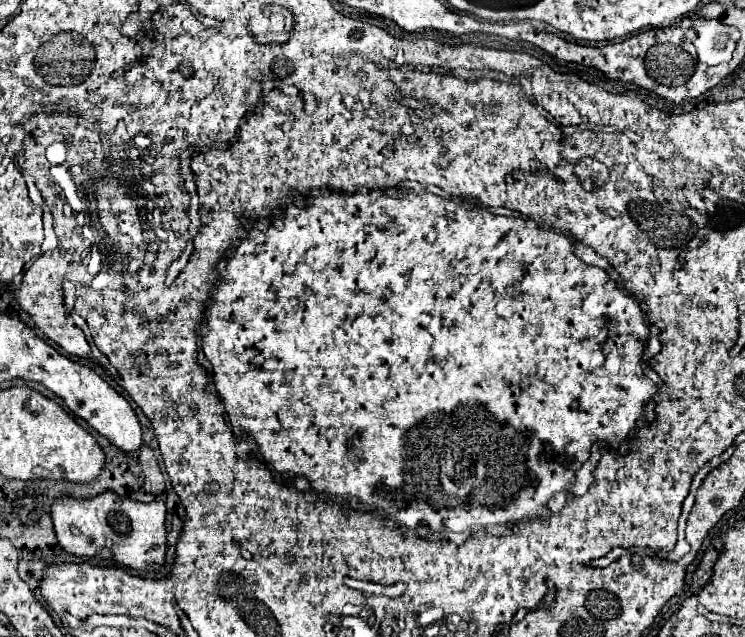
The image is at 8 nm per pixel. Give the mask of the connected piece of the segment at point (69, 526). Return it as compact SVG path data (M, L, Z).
M103 492L95 498L61 496L51 506L51 518L61 548L73 556L97 556L139 570L157 570L165 560L167 530L163 502L137 502L115 492Z

